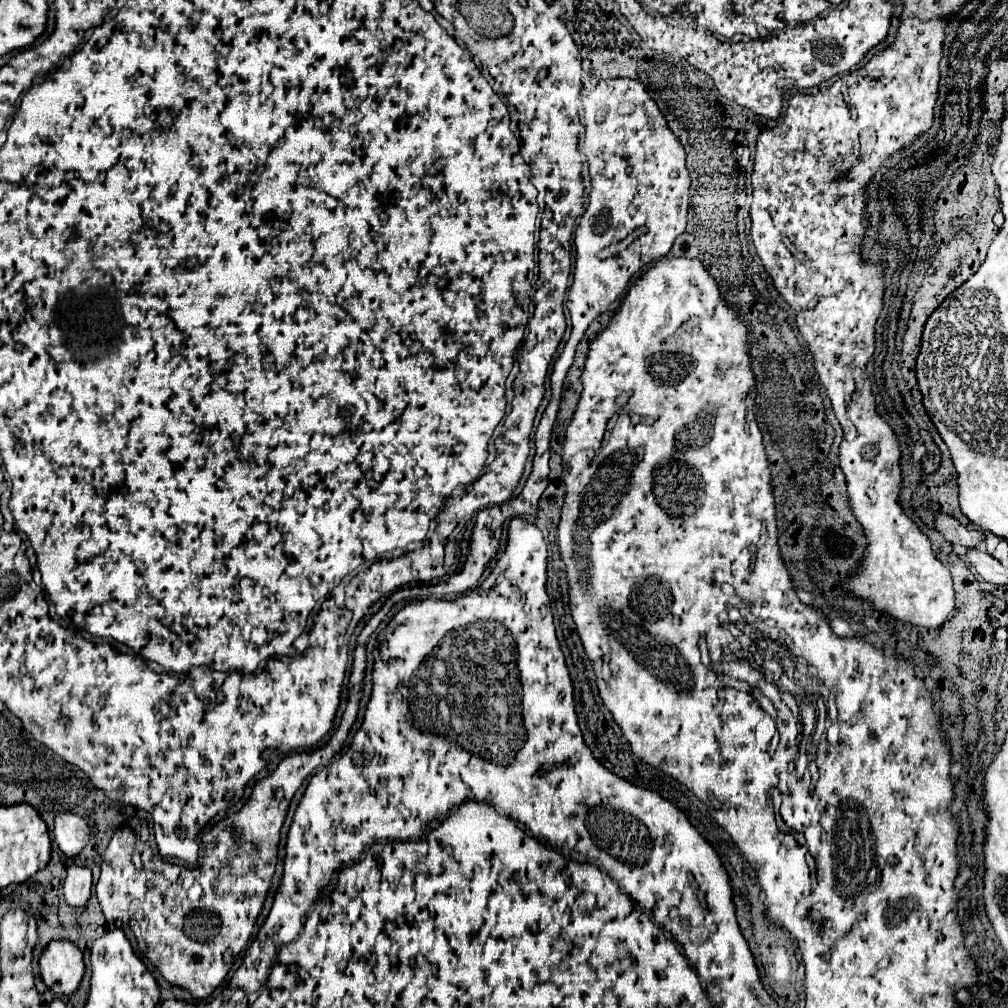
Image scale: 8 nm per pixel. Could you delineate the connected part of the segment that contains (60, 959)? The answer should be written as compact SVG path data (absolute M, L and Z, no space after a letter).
M69 940L51 942L45 948L39 966L41 978L53 994L73 994L79 988L81 978L85 974L83 954Z

